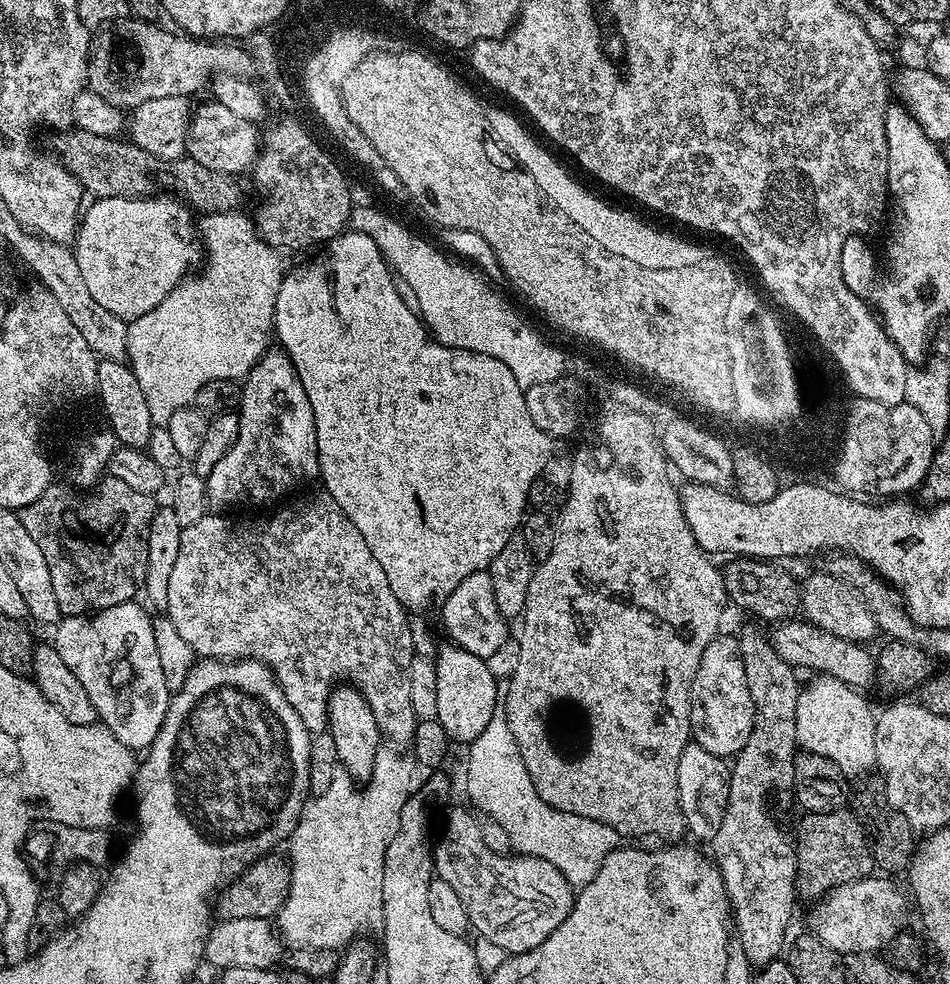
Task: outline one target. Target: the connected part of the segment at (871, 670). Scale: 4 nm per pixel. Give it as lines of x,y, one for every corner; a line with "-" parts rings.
793,618
775,625
770,632
774,650
793,668
803,670
809,668
820,676
832,676
838,682
848,684
851,688
865,690
876,684
876,656
867,652
864,644
855,644
846,638
838,638
838,634
830,634
826,630
809,624
803,618

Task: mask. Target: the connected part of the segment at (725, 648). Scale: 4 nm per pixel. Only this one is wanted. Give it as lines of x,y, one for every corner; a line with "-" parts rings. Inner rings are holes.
717,634
702,653
696,677
692,683
692,701
690,702
691,739
702,750
725,758
734,758
746,746
750,730
754,730
754,702
750,698
750,686
746,686
746,666
740,653
740,642
735,635

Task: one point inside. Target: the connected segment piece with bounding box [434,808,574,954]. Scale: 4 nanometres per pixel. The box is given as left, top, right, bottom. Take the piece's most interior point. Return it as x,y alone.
515,901

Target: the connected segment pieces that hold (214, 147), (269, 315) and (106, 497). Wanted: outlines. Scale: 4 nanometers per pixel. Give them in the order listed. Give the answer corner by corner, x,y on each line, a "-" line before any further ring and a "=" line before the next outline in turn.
215,102
197,107
188,123
187,155
194,162
202,162
209,170
218,170
229,174
247,173
260,154
262,132
253,121
238,118
226,106
=
242,213
205,215
198,224
206,256
208,252
204,273
197,280
181,282
154,310
128,324
127,363
142,386
142,394
146,394
153,425
166,426
174,410
195,405
198,390
206,382
243,381
269,351
276,295
286,267
280,261
281,253
260,237
255,223
=
105,475
95,485
93,496
76,496
77,489
72,488
53,483
33,504
18,512
22,526
26,526
30,538
38,542
46,566
50,566
50,583
54,586
54,598
58,598
61,617
86,616
93,610
129,603
135,597
132,595
143,589
150,518
154,518
158,507
153,493
133,490
126,482
110,475

